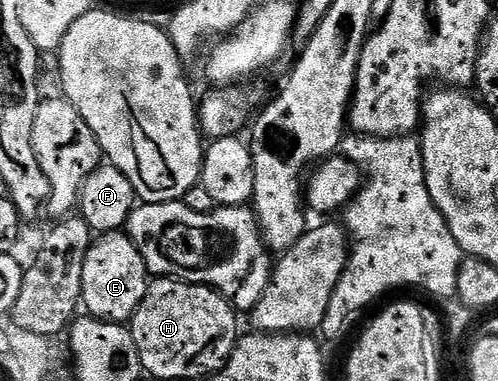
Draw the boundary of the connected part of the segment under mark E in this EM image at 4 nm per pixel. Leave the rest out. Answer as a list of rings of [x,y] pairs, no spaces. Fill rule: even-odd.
[[[122,230],[99,235],[84,258],[81,307],[96,320],[125,325],[140,306],[147,283],[146,263],[129,235]]]

